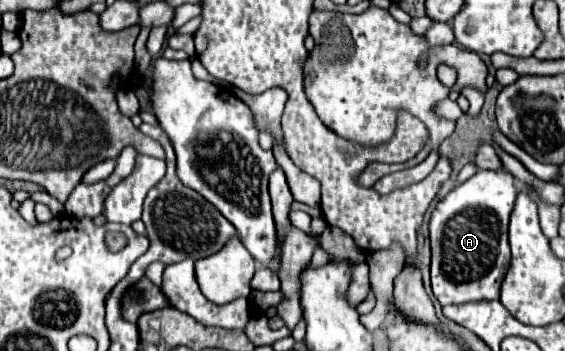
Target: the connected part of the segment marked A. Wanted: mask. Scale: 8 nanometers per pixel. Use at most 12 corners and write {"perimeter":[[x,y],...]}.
{"perimeter":[[477,171],[429,219],[441,305],[499,299],[507,171]]}

